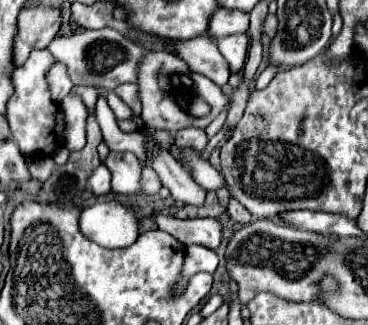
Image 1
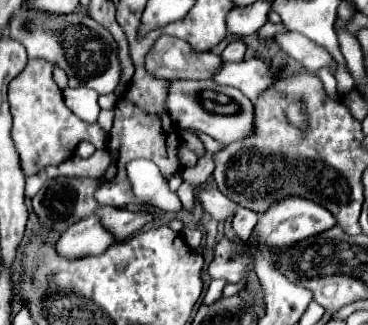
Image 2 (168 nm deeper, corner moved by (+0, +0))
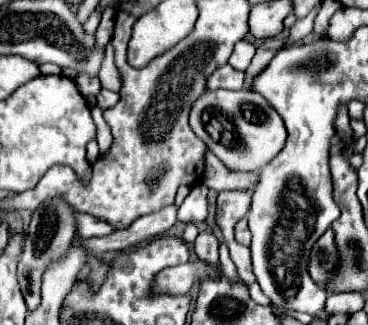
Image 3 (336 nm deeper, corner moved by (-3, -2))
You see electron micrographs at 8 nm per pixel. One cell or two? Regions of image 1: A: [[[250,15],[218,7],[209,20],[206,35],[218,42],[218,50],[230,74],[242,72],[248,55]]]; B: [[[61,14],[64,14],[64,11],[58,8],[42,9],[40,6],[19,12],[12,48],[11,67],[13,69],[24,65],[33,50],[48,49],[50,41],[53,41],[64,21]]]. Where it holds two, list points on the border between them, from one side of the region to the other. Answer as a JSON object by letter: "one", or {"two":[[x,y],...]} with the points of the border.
{"A":{"two":[[247,32],[228,34],[216,40]]},"B":"one"}

